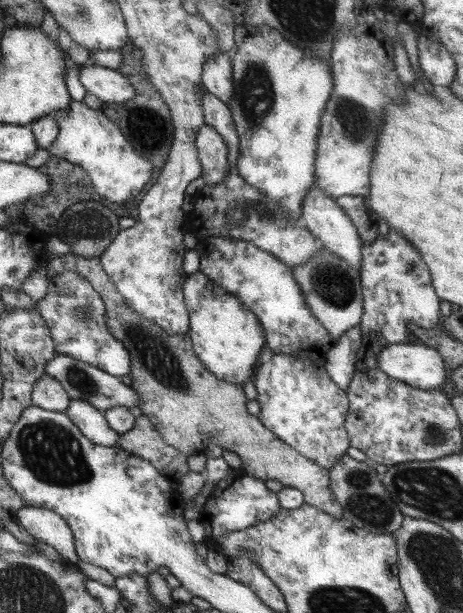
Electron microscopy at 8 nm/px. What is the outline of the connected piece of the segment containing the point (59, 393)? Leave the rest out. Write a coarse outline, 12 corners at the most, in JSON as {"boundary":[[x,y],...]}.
{"boundary":[[45,372],[31,400],[38,408],[65,413],[72,399]]}

